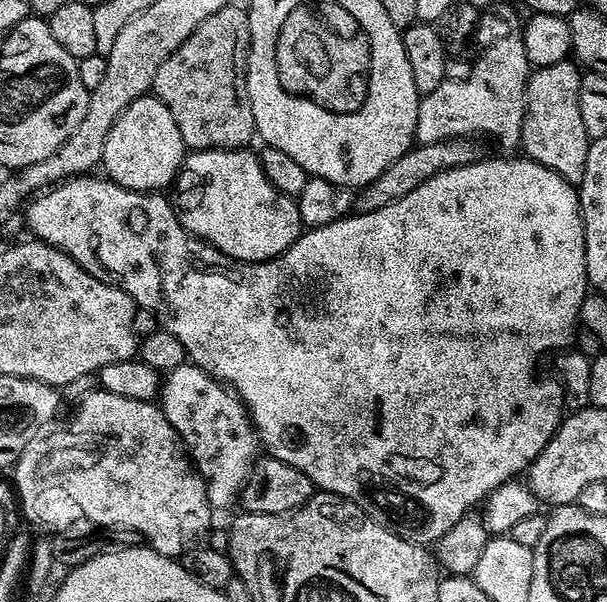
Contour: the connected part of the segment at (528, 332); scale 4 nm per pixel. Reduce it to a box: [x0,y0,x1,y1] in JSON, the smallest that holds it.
[25,157,589,545]

